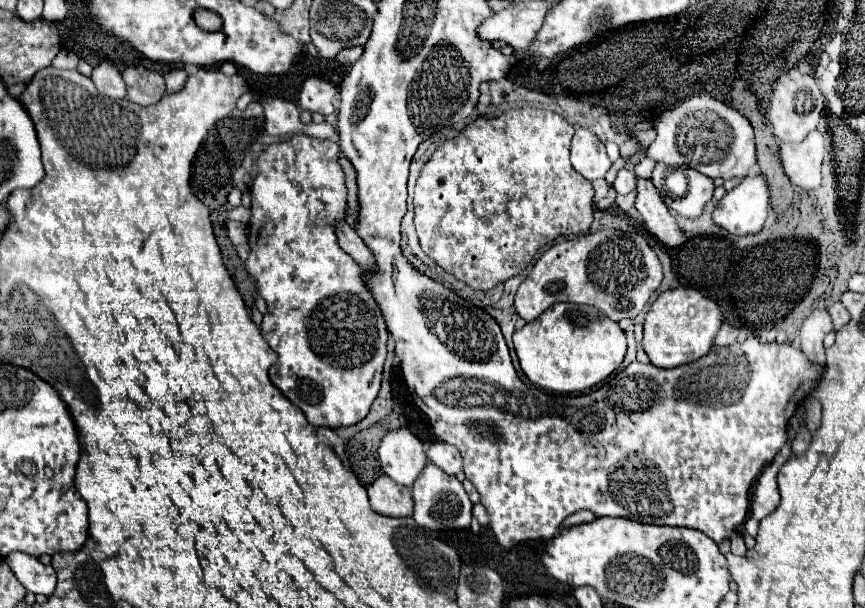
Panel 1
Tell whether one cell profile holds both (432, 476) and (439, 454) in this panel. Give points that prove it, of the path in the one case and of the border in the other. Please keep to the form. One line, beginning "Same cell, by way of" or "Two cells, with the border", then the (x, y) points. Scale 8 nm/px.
Two cells, with the border (428, 461), (431, 461), (433, 462), (433, 464), (436, 464), (439, 468), (441, 468), (441, 470), (444, 470), (447, 474), (455, 475)

